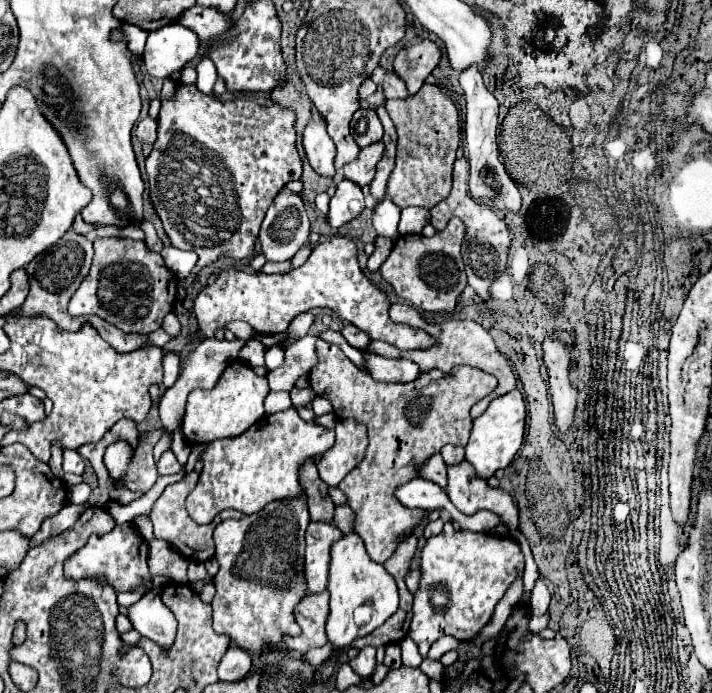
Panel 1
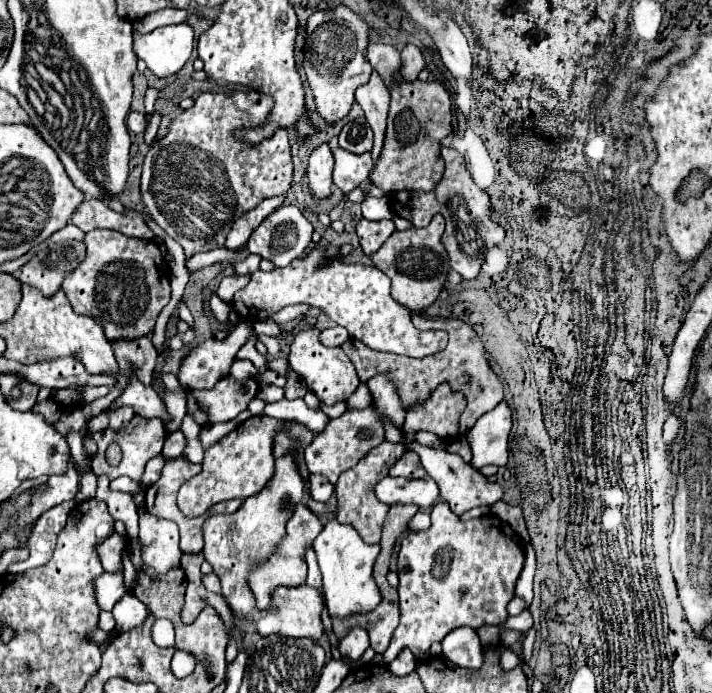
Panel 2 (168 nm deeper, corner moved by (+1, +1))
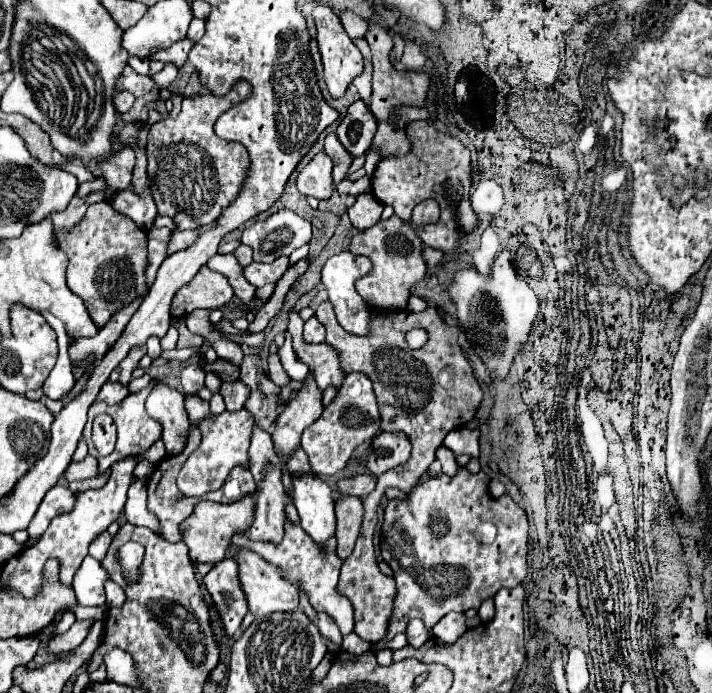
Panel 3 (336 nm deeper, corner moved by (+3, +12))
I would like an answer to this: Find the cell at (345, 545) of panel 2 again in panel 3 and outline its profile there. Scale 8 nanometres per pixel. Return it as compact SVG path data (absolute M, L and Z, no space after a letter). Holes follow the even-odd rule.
M292 476L292 496L300 514L300 526L324 548L328 538L336 536L336 512L332 488L318 476Z

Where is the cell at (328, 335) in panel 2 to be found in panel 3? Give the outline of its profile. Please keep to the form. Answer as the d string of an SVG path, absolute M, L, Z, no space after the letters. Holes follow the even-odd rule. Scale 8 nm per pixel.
M316 316L306 322L306 326L304 326L304 338L308 342L324 342L326 340L326 328L324 328L324 324L320 324L316 320Z

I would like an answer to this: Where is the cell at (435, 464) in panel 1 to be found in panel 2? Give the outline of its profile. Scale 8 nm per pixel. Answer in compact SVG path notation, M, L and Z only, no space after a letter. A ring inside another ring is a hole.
M406 451L406 455L402 455L402 459L398 459L398 463L394 463L394 467L390 467L388 475L392 477L404 477L404 479L424 479L426 471L418 459L418 455L414 455L414 451Z

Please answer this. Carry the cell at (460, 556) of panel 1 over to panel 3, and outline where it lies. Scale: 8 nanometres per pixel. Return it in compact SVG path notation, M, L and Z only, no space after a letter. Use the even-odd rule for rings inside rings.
M466 468L460 476L448 478L444 474L420 482L406 502L390 500L382 524L382 558L394 570L396 598L394 610L384 642L392 640L396 634L404 634L408 622L420 618L428 630L446 616L450 610L466 612L470 608L478 610L486 598L496 596L500 588L514 588L526 576L526 554L528 554L528 520L524 510L508 496L492 498L488 492L488 476L484 472L470 474ZM430 588L460 588L456 594L434 598Z

